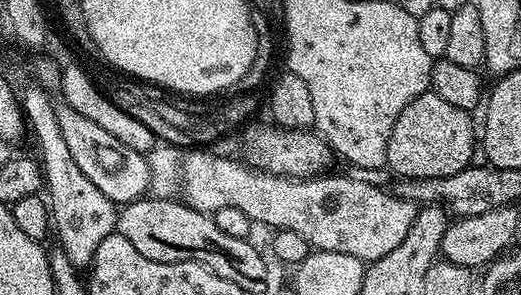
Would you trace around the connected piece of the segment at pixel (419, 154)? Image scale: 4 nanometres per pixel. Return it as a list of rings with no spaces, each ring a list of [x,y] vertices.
[[[432,91],[419,95],[395,119],[395,127],[391,127],[391,139],[387,139],[386,166],[394,169],[401,179],[431,179],[432,177],[446,177],[455,175],[459,171],[468,169],[473,157],[473,121],[468,112],[447,103],[447,99],[439,99],[439,95]]]

